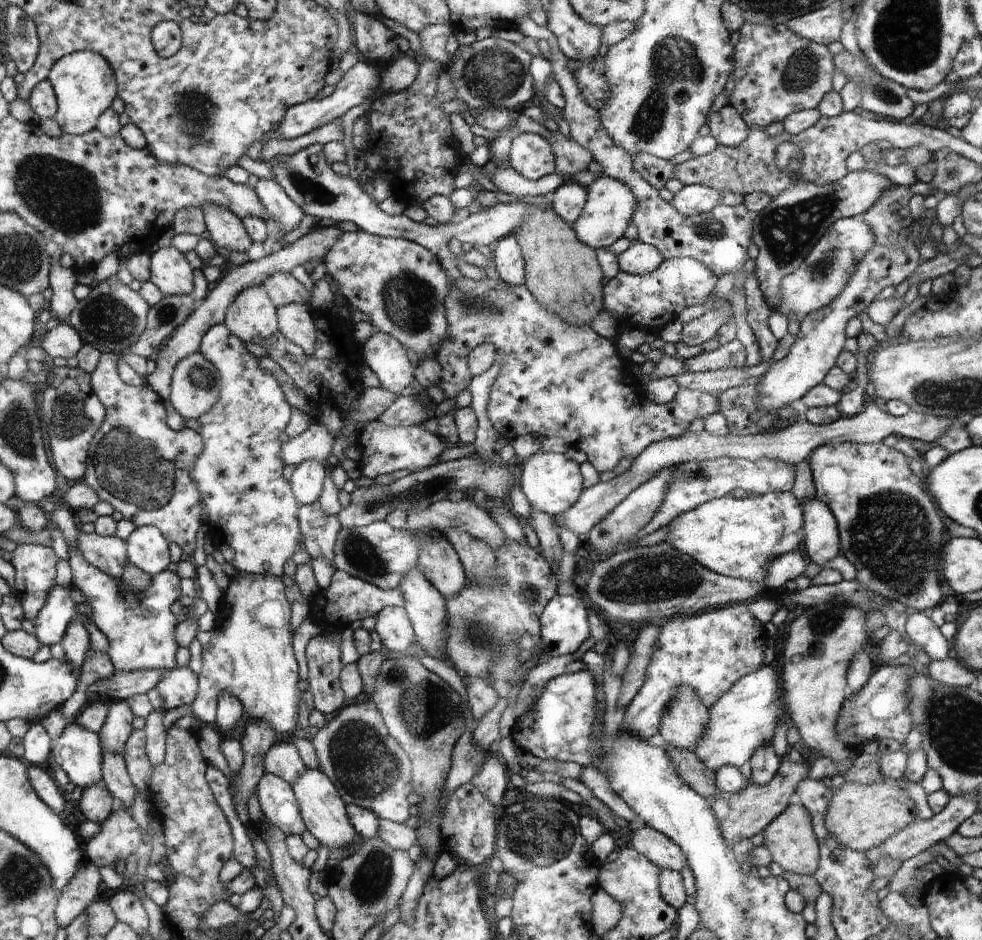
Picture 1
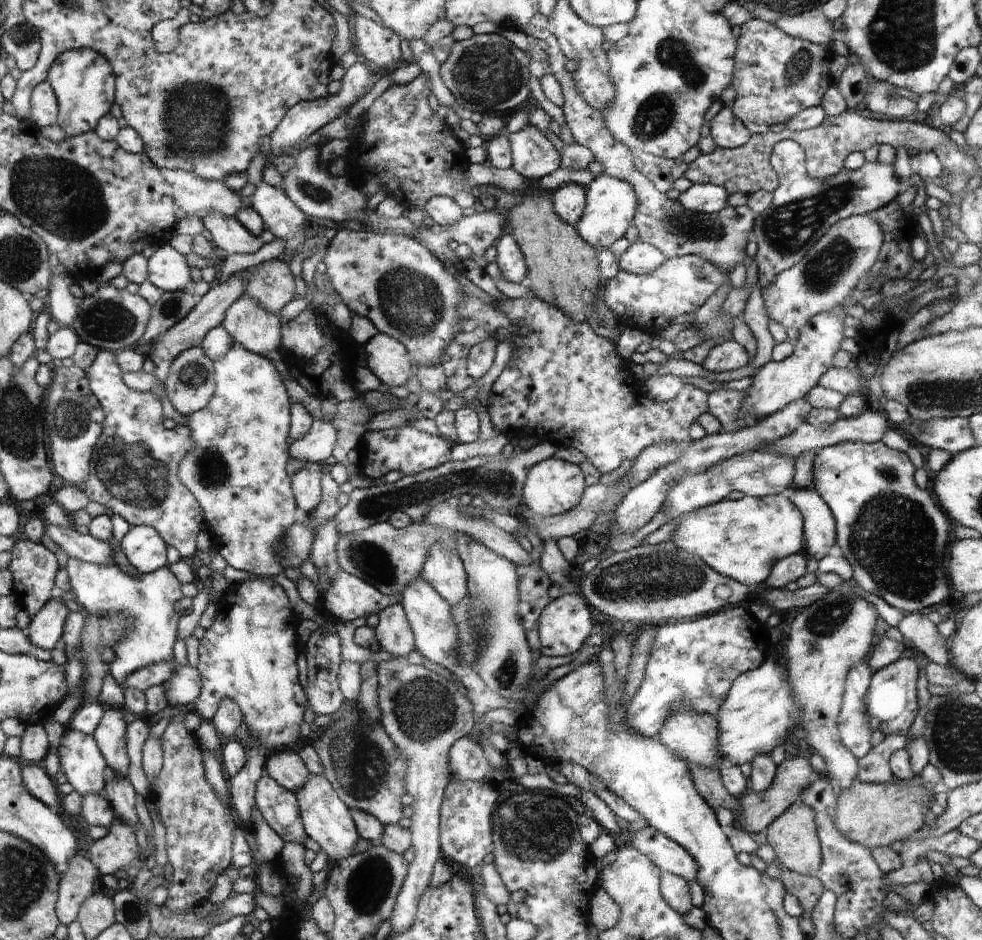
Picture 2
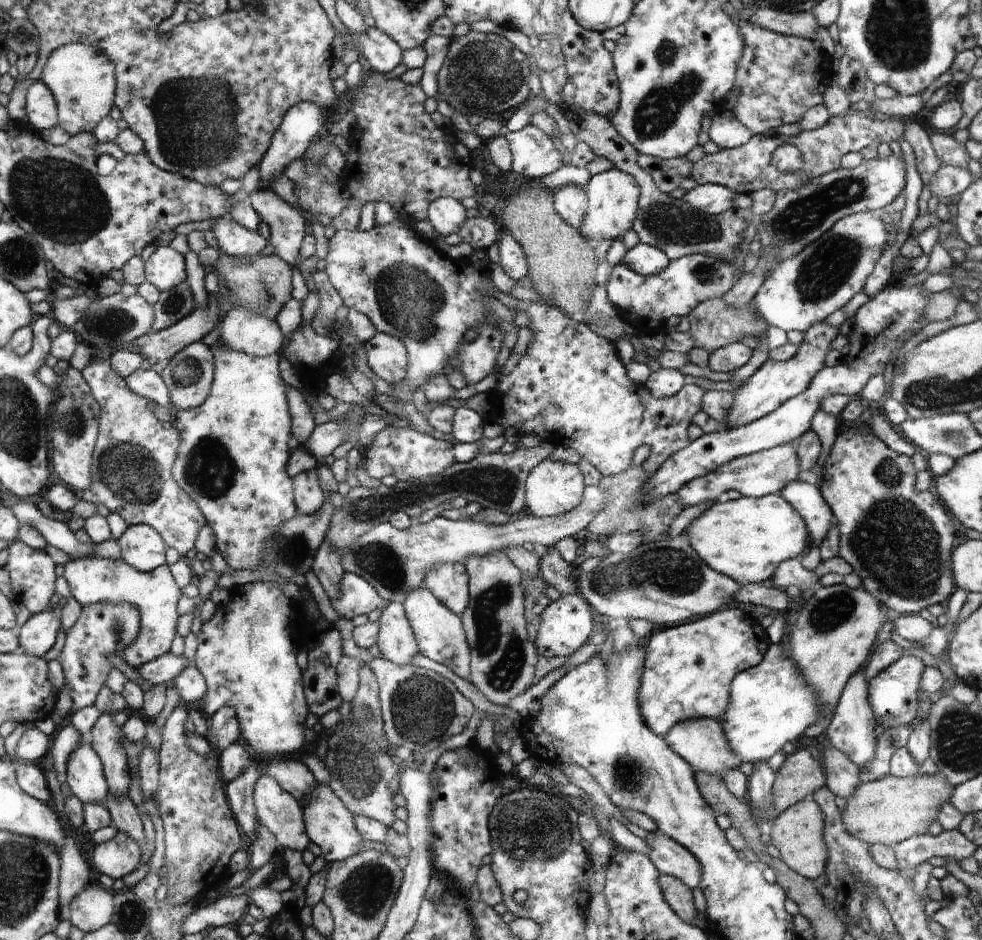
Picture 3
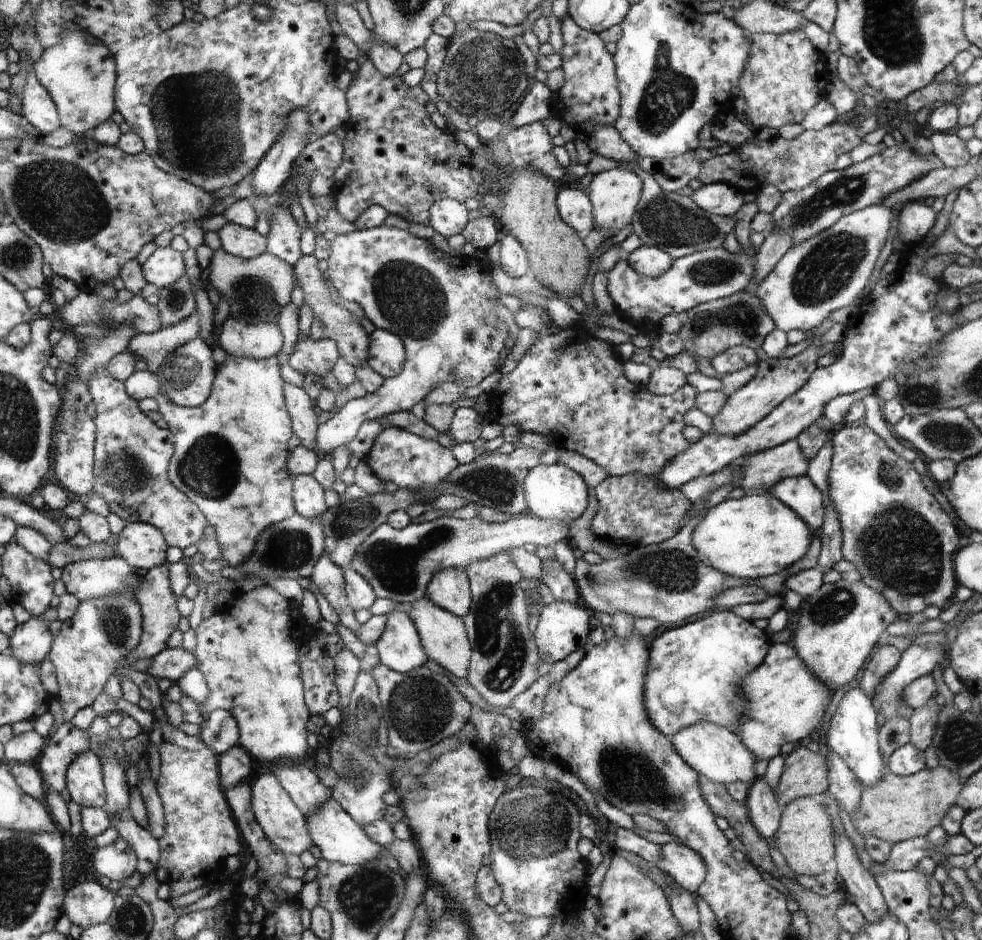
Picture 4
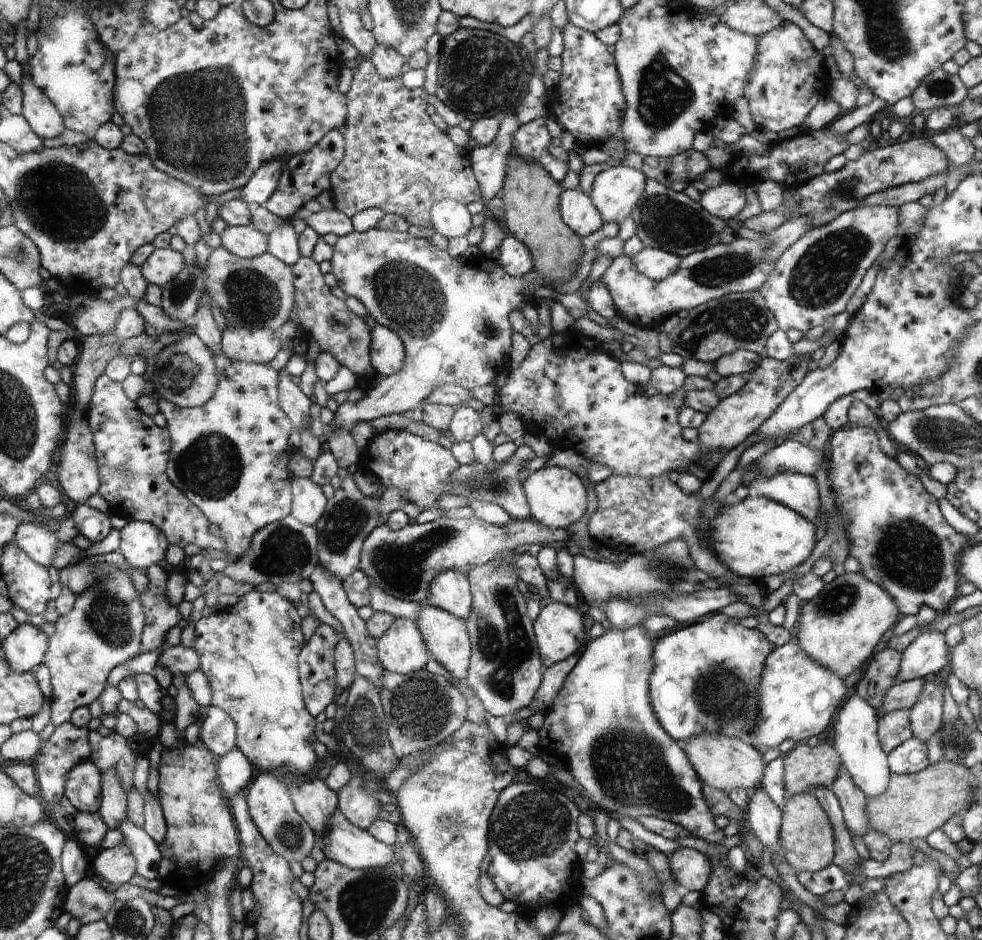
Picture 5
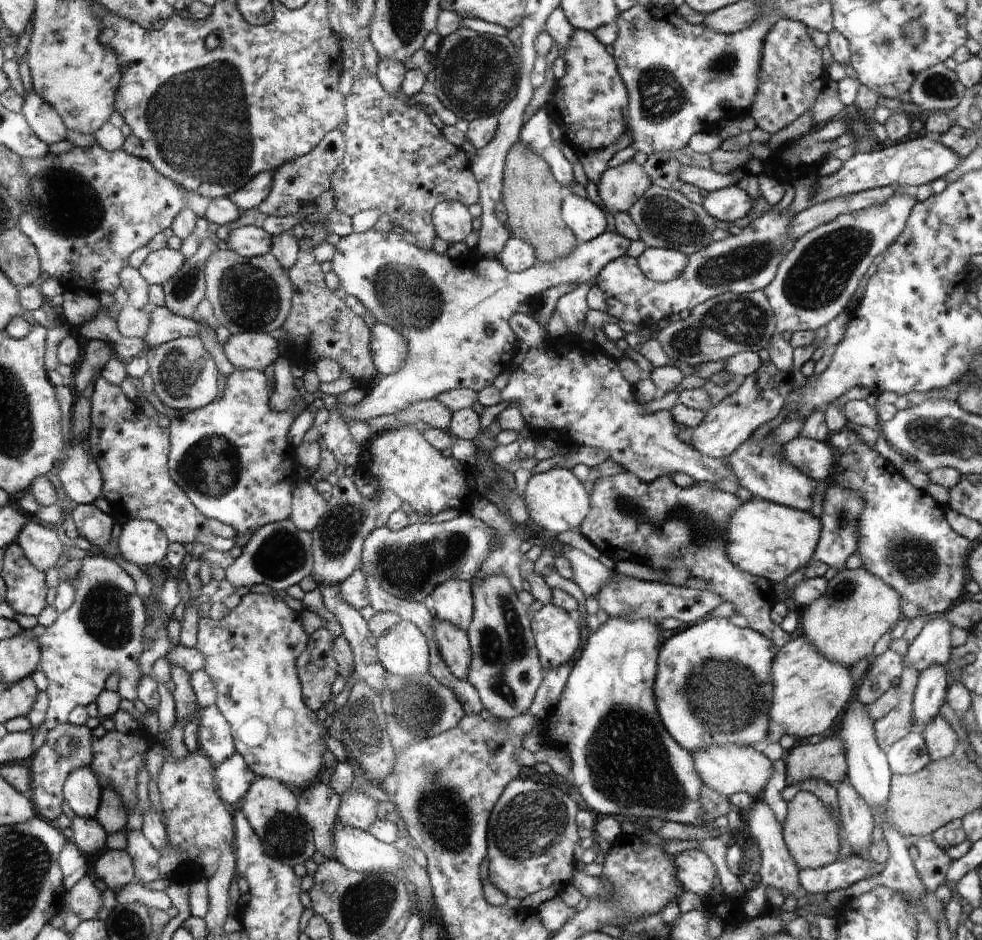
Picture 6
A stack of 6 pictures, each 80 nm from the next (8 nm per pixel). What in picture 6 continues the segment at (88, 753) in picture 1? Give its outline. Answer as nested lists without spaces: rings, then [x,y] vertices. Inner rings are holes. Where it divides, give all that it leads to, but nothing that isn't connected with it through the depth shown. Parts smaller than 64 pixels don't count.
[[[91,766],[77,768],[65,783],[64,795],[76,815],[94,818],[102,795],[98,773]]]

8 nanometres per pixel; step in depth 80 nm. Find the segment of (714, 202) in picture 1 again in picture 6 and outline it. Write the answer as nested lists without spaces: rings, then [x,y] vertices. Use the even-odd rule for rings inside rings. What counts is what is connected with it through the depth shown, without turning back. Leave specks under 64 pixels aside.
[[[737,184],[708,193],[703,203],[710,216],[725,221],[738,220],[752,208],[750,197]]]

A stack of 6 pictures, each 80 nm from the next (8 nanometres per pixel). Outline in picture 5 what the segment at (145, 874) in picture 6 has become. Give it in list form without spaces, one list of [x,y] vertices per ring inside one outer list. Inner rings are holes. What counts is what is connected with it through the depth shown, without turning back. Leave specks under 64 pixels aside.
[[[126,818],[118,827],[123,834],[123,843],[136,858],[137,873],[151,880],[158,879],[159,866],[164,859],[156,842],[142,827],[136,827]]]

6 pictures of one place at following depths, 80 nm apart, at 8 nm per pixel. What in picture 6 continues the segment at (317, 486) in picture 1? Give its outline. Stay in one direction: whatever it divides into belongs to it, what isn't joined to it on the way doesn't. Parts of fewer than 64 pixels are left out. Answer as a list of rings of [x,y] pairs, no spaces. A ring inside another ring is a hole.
[[[309,480],[298,483],[293,491],[292,522],[303,531],[312,532],[326,512],[327,501]]]

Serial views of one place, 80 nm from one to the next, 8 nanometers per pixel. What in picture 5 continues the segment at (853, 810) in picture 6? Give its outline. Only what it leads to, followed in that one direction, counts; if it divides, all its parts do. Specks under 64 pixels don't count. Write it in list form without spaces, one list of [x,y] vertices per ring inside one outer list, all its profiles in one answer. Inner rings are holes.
[[[839,768],[832,788],[830,789],[838,799],[845,825],[850,832],[864,836],[869,830],[869,817],[866,814],[867,796],[861,788],[853,781],[847,768]]]

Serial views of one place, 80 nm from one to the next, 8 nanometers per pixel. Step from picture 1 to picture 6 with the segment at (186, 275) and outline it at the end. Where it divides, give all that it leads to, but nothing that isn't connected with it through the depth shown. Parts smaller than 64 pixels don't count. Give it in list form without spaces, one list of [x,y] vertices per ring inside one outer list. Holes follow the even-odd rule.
[[[165,247],[149,253],[139,271],[149,285],[163,285],[180,270],[184,261],[185,256],[180,250]]]

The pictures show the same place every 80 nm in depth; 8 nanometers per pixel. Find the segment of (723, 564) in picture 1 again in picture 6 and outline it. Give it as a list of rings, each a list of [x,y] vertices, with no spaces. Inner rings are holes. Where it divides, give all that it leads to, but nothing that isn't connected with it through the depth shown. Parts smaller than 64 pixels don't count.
[[[753,497],[743,502],[730,520],[726,552],[742,572],[782,583],[812,558],[821,535],[820,525],[821,520],[811,512]]]

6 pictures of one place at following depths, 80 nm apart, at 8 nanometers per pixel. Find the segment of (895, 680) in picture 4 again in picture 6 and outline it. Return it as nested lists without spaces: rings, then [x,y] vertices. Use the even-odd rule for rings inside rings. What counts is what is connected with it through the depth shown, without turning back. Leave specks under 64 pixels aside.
[[[942,614],[934,615],[920,631],[920,634],[909,642],[904,656],[904,663],[914,667],[919,674],[933,666],[944,666],[952,659],[950,630],[954,627]]]

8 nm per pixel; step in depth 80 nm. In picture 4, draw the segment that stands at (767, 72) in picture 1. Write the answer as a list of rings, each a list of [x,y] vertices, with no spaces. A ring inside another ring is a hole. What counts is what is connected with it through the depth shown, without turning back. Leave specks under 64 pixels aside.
[[[803,30],[782,35],[748,35],[751,40],[750,56],[739,88],[746,101],[744,116],[751,124],[748,128],[756,132],[765,126],[779,129],[786,124],[801,123],[820,100],[818,71],[821,52],[810,44]]]

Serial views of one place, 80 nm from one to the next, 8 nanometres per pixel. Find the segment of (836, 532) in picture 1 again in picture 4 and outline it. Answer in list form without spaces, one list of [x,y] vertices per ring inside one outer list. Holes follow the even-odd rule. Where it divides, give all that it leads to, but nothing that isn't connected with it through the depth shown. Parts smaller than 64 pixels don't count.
[[[785,477],[768,491],[789,505],[798,516],[805,520],[814,534],[824,524],[824,494],[808,477]]]

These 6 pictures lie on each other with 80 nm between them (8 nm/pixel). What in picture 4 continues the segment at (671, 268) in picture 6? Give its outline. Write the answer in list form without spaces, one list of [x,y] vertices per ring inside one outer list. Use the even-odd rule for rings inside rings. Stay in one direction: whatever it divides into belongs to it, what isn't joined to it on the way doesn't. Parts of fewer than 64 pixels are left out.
[[[644,244],[630,254],[624,255],[624,260],[642,276],[652,278],[664,275],[674,264],[673,257],[665,250]]]

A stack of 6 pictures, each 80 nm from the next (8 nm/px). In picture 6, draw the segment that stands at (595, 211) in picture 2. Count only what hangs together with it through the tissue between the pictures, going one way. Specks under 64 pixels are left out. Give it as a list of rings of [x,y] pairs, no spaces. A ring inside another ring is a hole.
[[[634,161],[608,168],[600,174],[599,180],[598,196],[604,208],[613,215],[616,212],[628,212],[652,184],[644,167]]]

